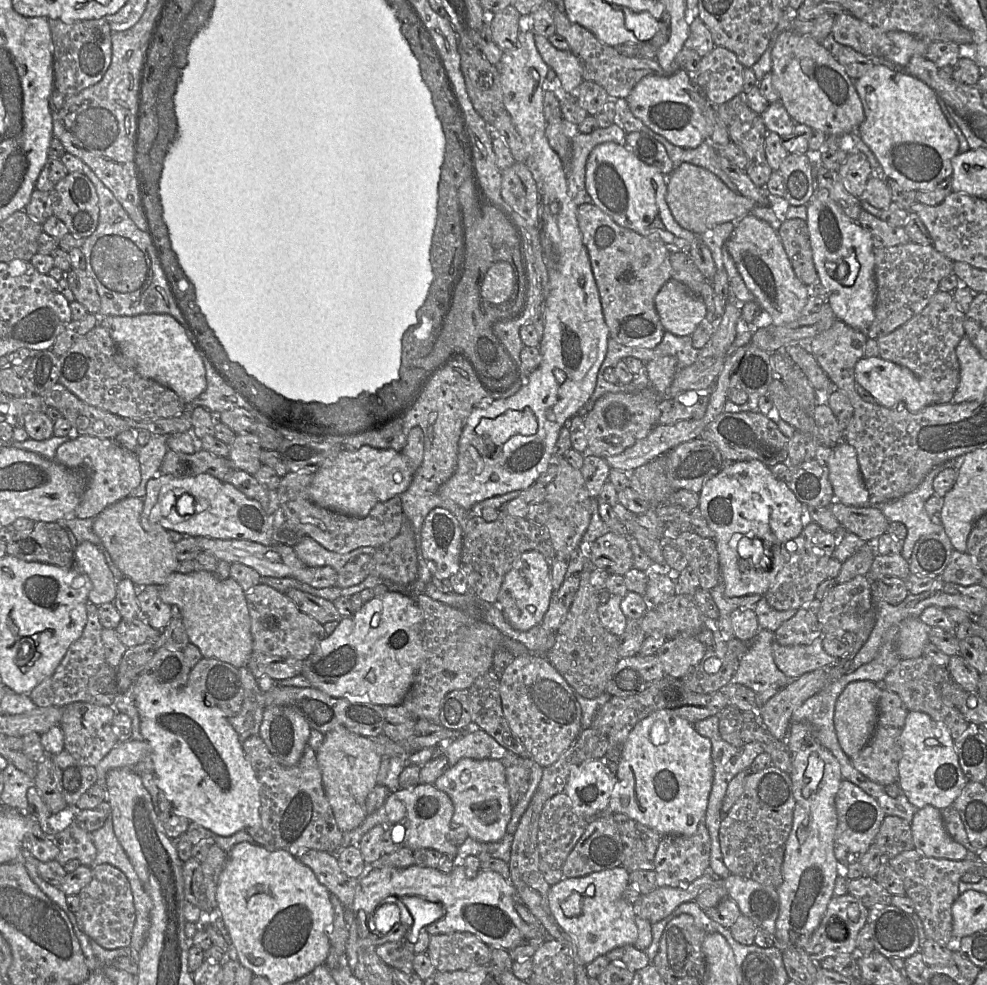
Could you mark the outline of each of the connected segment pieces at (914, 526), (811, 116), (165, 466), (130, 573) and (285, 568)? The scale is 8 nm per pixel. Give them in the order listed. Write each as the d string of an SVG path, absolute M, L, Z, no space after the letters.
M963 455L947 461L944 466L932 469L921 484L905 496L886 502L879 507L889 522L901 522L907 528L907 536L902 542L901 555L909 561L917 541L934 531L935 521L925 511L926 501L934 494L933 480L943 470L958 469L963 462Z
M793 29L785 30L775 39L771 59L773 86L796 123L806 124L825 135L857 132L865 115L854 80L821 42Z
M169 450L160 466L160 474L176 478L209 474L221 481L232 470L227 458L216 457L205 450L200 450L194 454L183 454Z
M128 496L106 507L94 519L93 530L100 538L119 570L136 586L162 586L177 571L179 561L175 544L160 525L148 525L146 531L141 523L143 499Z
M196 537L202 552L209 552L220 561L241 563L257 571L261 577L287 578L305 567L293 547L272 544L265 546L247 540L222 540Z

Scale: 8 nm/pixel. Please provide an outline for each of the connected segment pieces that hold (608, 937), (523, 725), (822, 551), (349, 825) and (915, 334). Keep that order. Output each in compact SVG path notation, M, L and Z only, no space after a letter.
M618 866L583 877L563 878L550 887L548 901L557 924L575 941L581 963L586 966L614 948L634 945L638 937L634 906L624 899L629 872Z
M538 654L515 656L500 675L503 713L529 756L542 767L556 762L582 730L582 709L575 694L546 657Z
M807 522L796 538L784 544L784 549L781 545L772 543L770 546L771 567L763 570L777 573L777 575L763 598L778 611L798 610L801 606L812 602L819 585L827 579L826 566L833 556L837 543L836 534L824 531L814 522Z
M338 726L324 735L316 756L325 795L338 828L341 832L349 832L359 827L367 817L366 799L377 785L382 760L374 741Z
M938 290L928 305L905 324L876 339L879 357L908 368L920 381L923 390L932 396L934 404L948 404L957 390L960 380L960 365L956 355L956 347L965 336L963 313L956 305L951 292Z

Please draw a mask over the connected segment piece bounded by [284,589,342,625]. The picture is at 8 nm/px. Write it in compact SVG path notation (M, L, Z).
M289 589L284 593L300 611L324 625L342 618L331 601L314 596L298 589Z

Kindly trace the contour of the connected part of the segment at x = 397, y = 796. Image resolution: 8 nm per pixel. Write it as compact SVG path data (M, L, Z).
M420 783L412 788L398 789L390 793L383 806L387 816L387 821L383 824L385 830L389 829L392 832L398 822L402 820L408 822L408 831L404 835L404 847L412 851L421 848L434 849L454 860L458 860L458 846L450 840L454 806L445 792L432 784Z

